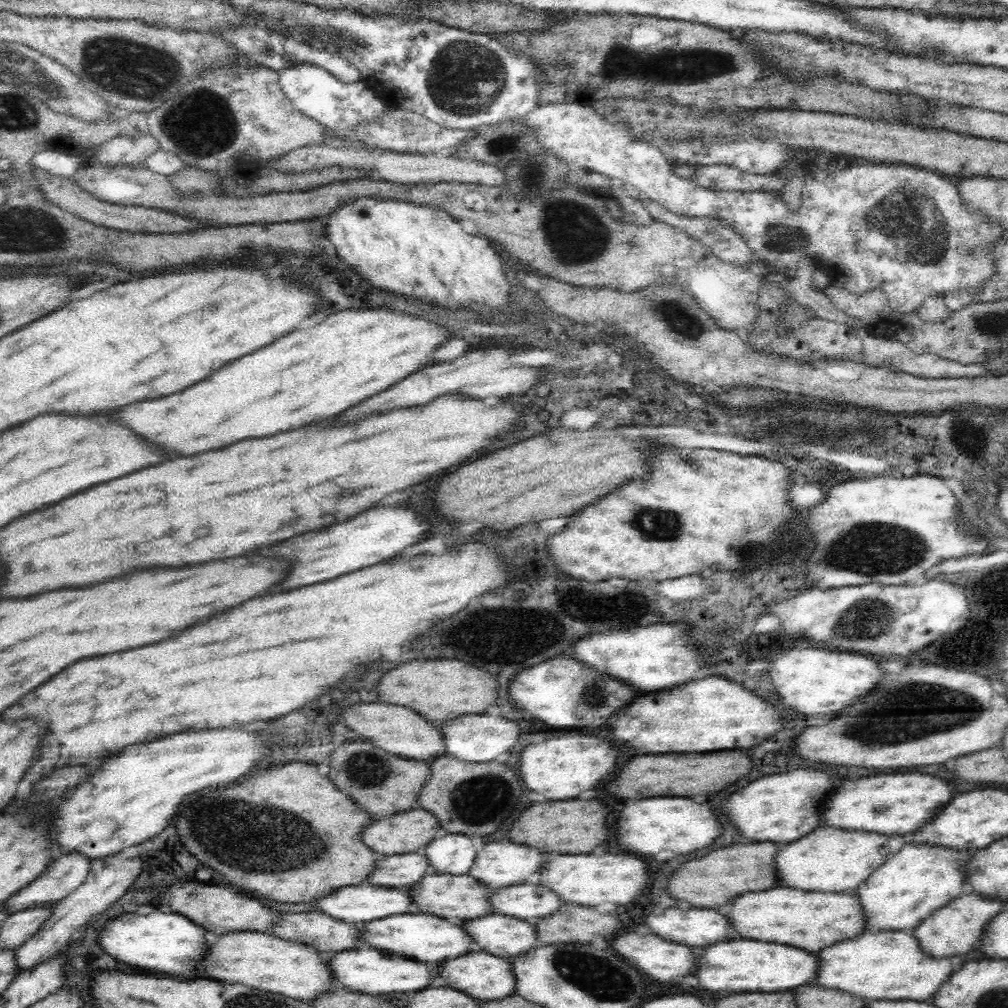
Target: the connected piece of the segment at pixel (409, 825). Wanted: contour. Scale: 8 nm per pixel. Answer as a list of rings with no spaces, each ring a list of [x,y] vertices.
[[[416,807],[370,821],[361,832],[360,843],[364,843],[370,850],[381,856],[412,853],[416,848],[422,848],[428,845],[428,842],[432,842],[441,830],[437,818],[430,811]]]

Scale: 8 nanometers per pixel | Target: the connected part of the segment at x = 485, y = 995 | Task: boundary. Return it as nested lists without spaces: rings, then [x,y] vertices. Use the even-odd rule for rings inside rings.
[[[472,949],[472,952],[466,953],[454,958],[446,959],[440,963],[434,964],[435,974],[437,974],[436,984],[444,987],[450,987],[466,993],[470,998],[480,1001],[495,1001],[515,994],[515,982],[511,973],[511,966],[508,959],[498,958],[487,952]]]

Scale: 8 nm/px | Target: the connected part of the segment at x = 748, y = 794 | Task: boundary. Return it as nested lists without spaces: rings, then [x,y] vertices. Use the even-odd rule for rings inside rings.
[[[794,770],[790,774],[762,776],[742,790],[732,792],[718,806],[726,824],[734,826],[734,830],[742,838],[754,842],[772,842],[776,846],[788,844],[808,834],[812,828],[818,828],[820,798],[824,796],[824,792],[832,790],[836,782],[836,776],[814,770]]]

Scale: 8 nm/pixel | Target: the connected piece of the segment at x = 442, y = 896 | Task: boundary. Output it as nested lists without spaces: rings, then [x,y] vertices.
[[[427,872],[418,882],[405,888],[407,897],[418,909],[418,913],[434,915],[446,922],[461,924],[463,921],[494,914],[491,904],[487,901],[491,888],[478,882],[466,873],[451,875]]]

